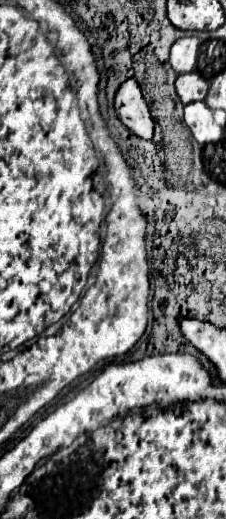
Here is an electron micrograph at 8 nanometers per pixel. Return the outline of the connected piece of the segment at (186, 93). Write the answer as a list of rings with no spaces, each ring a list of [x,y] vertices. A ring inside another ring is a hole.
[[[188,72],[180,74],[176,80],[176,92],[182,100],[182,104],[190,104],[196,100],[204,100],[208,92],[208,82],[198,74],[198,72]]]

